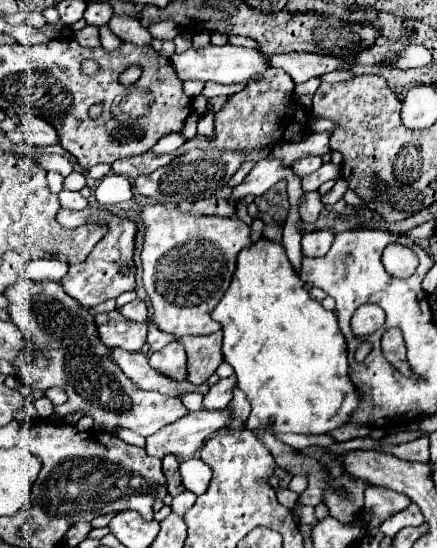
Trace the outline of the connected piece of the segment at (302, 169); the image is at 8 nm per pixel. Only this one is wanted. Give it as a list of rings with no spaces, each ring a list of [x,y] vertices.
[[[308,156],[308,158],[296,160],[294,166],[292,166],[292,170],[294,170],[294,174],[296,174],[298,178],[304,178],[304,176],[316,172],[320,166],[322,166],[322,158],[318,158],[318,156]]]

